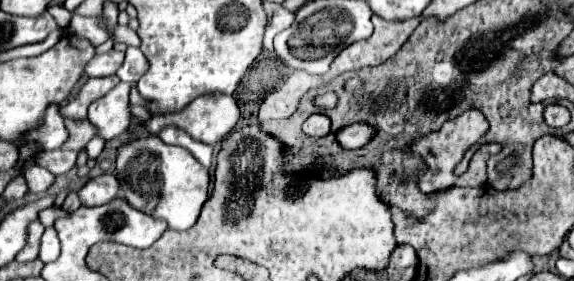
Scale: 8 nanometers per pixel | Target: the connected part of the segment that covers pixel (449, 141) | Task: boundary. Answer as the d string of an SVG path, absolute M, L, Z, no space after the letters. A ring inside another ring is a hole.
M472 108L460 116L457 116L457 118L453 118L453 120L447 120L447 122L441 126L439 132L429 134L427 138L421 138L417 144L413 144L415 154L419 154L421 158L425 158L425 162L427 162L427 166L429 166L429 172L425 172L425 174L419 176L419 188L425 190L425 192L439 192L439 190L451 188L451 186L455 184L455 176L453 176L455 166L461 162L461 158L465 156L465 152L467 152L488 129L489 123L482 112ZM431 168L441 168L441 172L433 172Z

